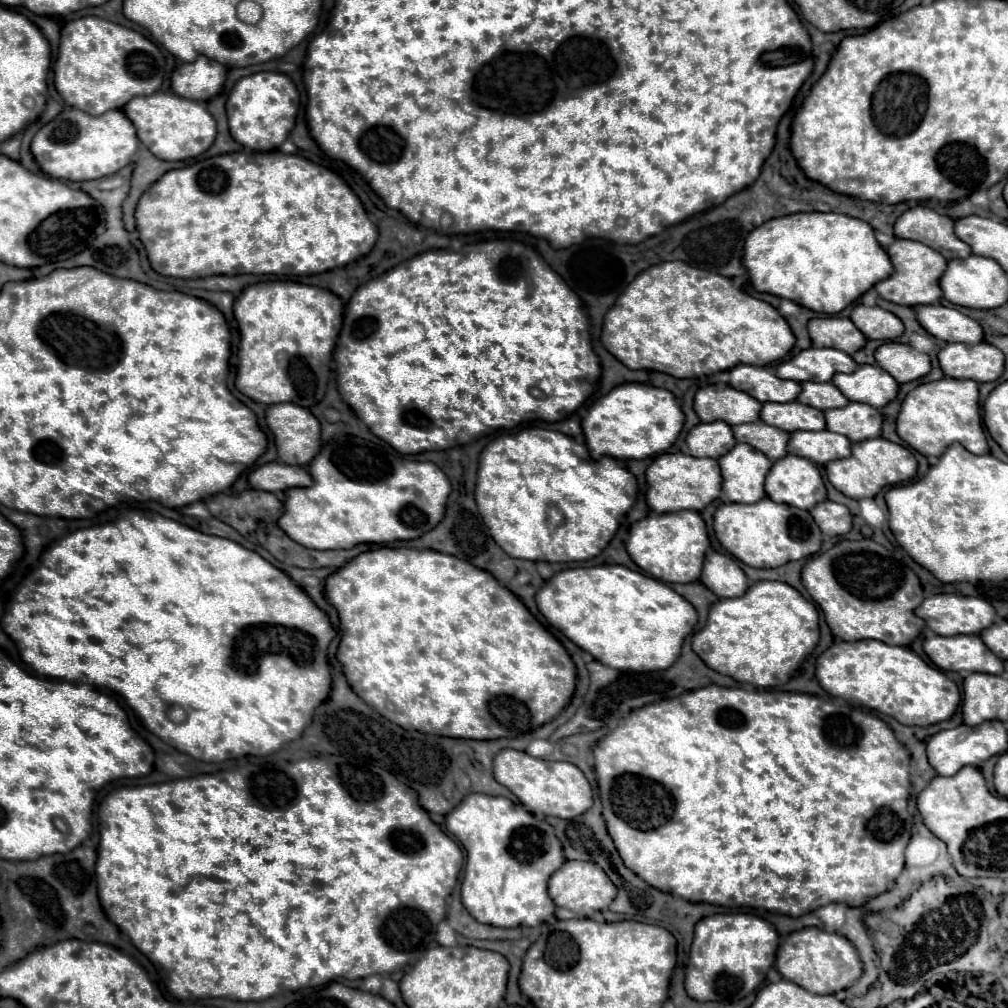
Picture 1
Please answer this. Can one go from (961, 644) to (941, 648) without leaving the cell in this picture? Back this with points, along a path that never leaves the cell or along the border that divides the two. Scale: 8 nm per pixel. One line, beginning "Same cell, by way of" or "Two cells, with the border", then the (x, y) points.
Same cell, by way of (946, 658)

